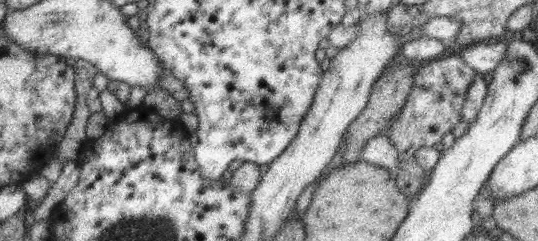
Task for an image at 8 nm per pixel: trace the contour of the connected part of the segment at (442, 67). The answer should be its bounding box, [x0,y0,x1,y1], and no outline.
[383,52,476,196]

